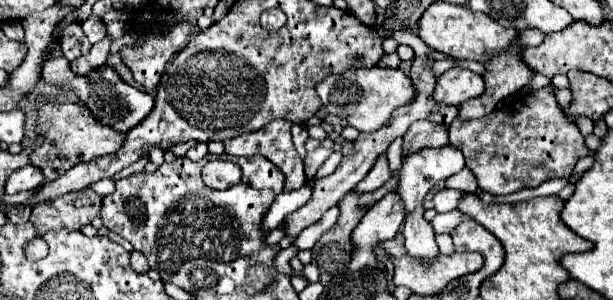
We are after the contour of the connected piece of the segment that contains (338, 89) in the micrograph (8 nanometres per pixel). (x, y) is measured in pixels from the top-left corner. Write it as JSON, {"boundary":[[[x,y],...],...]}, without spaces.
{"boundary":[[[353,69],[343,75],[331,75],[317,85],[317,93],[327,113],[347,119],[351,127],[363,133],[373,133],[385,125],[397,107],[409,105],[415,99],[415,87],[401,69]]]}

